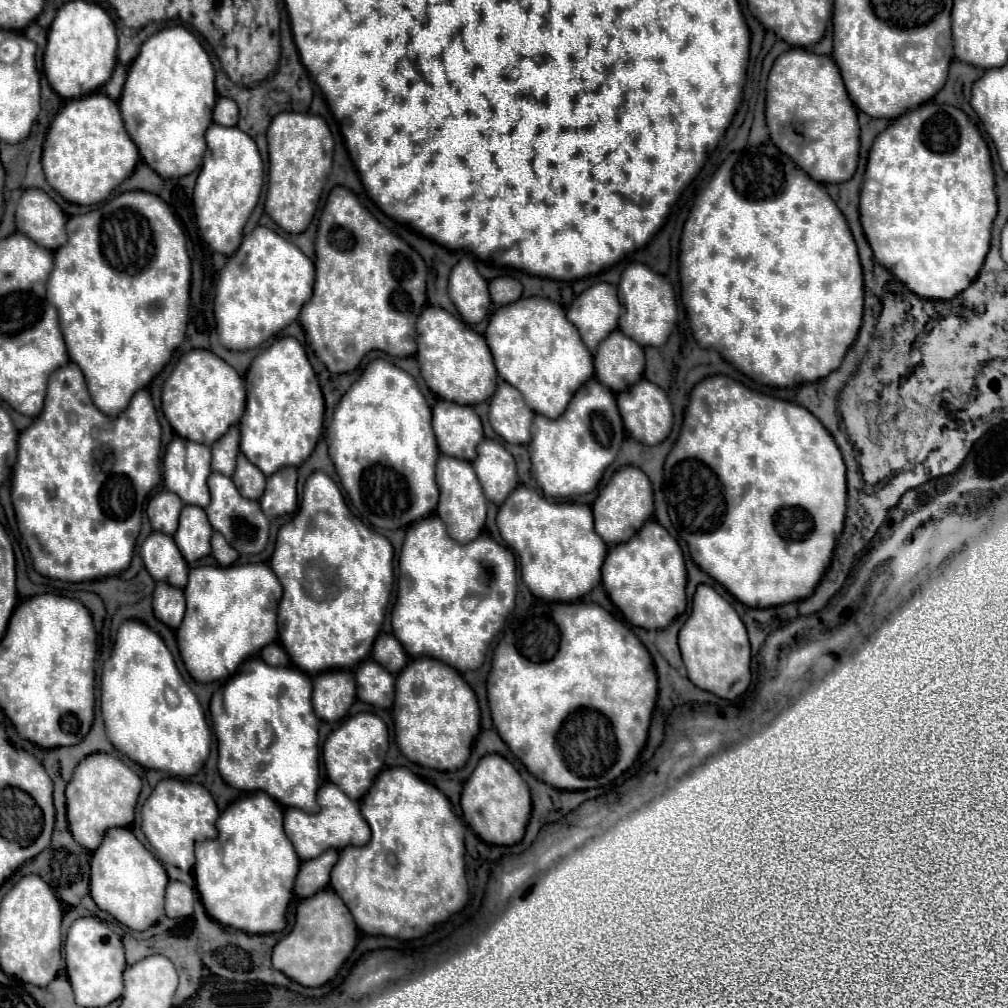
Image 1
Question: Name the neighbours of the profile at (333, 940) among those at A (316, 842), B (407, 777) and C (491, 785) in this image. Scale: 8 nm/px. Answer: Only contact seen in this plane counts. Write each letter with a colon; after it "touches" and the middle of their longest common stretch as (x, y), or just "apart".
A: apart
B: touches (345, 906)
C: apart

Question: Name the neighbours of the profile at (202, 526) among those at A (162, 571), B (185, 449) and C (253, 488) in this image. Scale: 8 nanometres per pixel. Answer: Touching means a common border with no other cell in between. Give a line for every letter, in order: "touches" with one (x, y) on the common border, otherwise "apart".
A: touches (179, 550)
B: touches (194, 505)
C: apart

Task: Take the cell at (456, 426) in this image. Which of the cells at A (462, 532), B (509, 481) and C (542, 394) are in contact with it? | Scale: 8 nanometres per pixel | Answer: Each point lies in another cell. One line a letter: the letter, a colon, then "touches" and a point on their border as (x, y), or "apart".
A: touches (455, 457)
B: touches (476, 450)
C: apart

